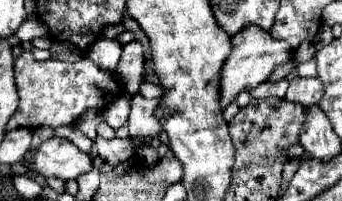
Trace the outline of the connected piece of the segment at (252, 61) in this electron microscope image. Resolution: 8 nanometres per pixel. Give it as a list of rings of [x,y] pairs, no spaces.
[[[245,27],[239,35],[231,39],[233,51],[227,55],[223,67],[221,67],[221,79],[219,79],[219,95],[221,95],[221,111],[245,89],[255,89],[259,83],[263,83],[271,71],[277,65],[283,65],[291,61],[291,47],[283,41],[277,41],[271,37],[271,33],[259,29],[259,27]]]

